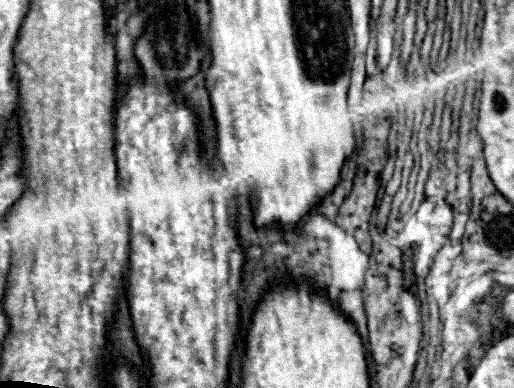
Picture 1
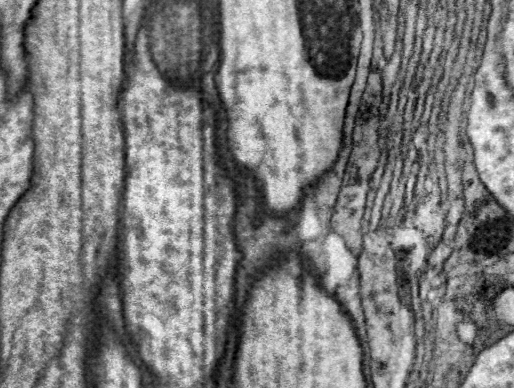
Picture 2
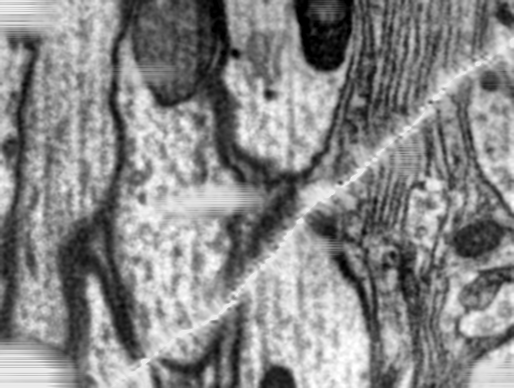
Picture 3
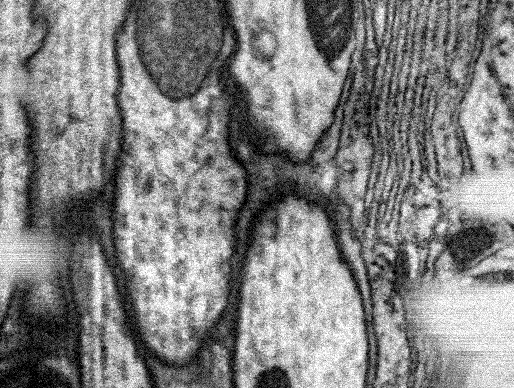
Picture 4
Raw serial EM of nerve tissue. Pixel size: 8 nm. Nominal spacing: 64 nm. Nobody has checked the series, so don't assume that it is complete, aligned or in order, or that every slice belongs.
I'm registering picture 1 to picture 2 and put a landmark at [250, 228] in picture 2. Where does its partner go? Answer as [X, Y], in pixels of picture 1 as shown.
[257, 225]

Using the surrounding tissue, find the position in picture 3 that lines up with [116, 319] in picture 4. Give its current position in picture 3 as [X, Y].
[111, 323]

